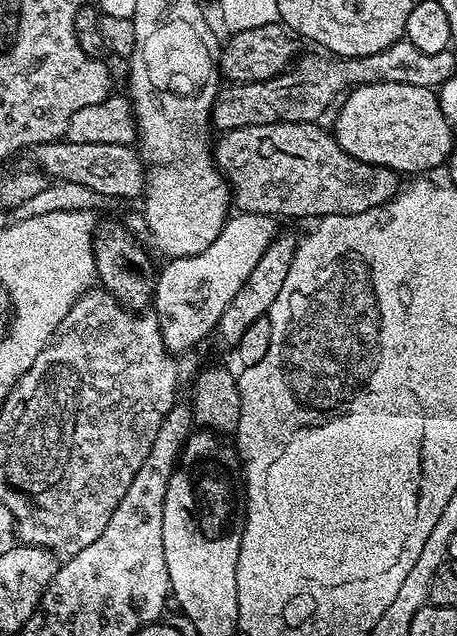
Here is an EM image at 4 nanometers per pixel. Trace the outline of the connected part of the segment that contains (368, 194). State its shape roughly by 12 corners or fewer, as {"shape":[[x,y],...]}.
{"shape":[[318,122],[218,136],[240,212],[365,213],[400,172],[349,157]]}

